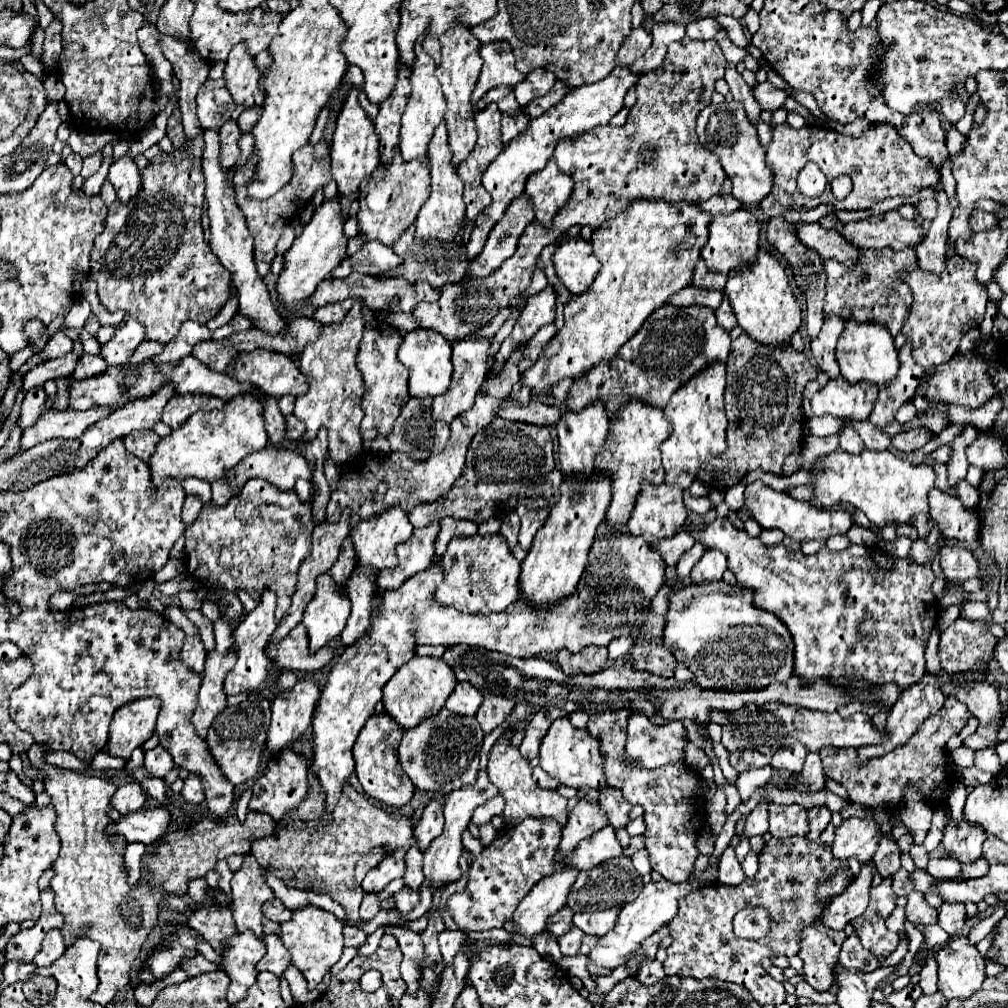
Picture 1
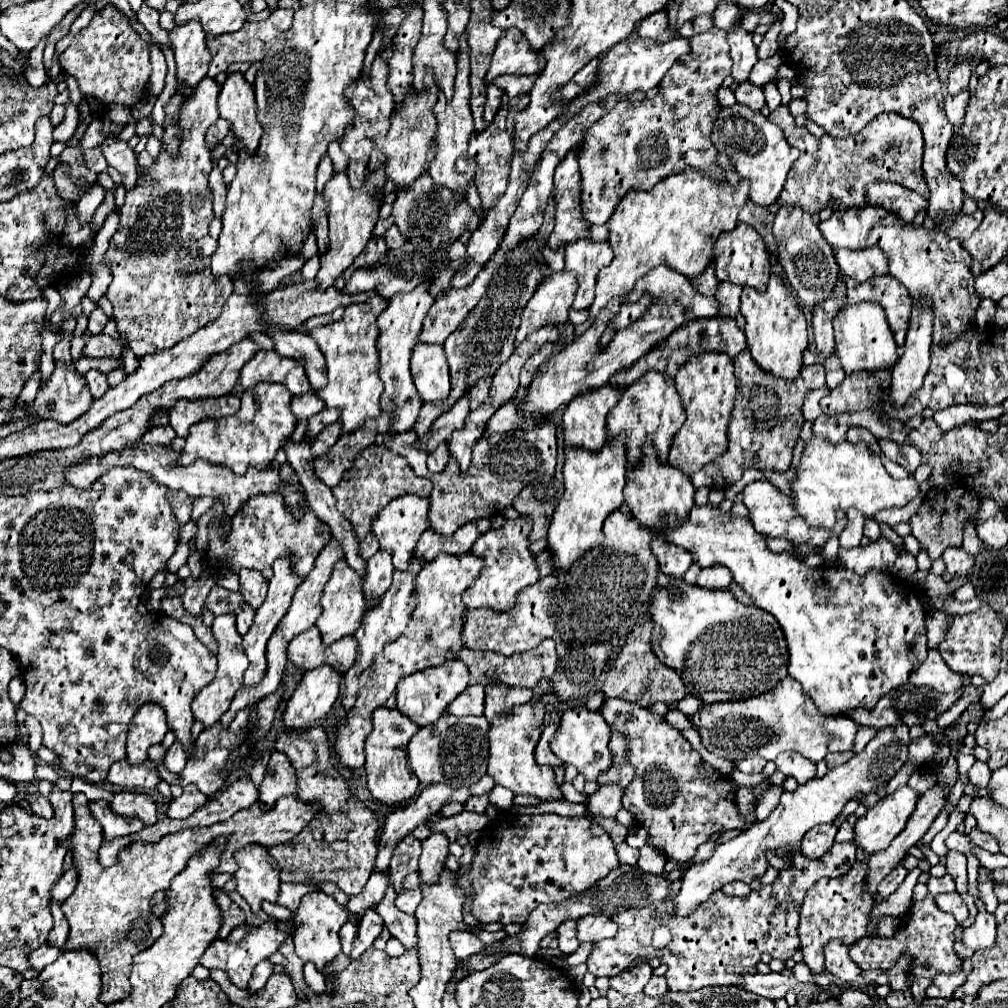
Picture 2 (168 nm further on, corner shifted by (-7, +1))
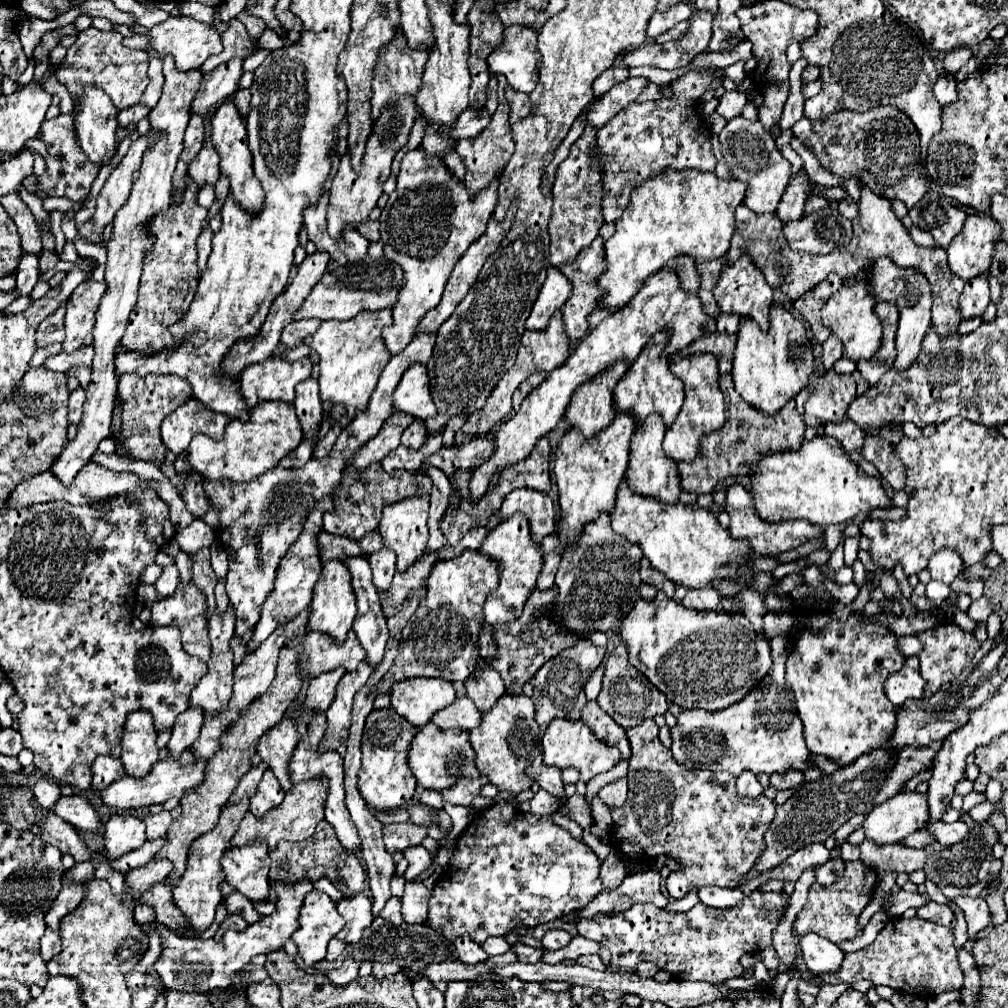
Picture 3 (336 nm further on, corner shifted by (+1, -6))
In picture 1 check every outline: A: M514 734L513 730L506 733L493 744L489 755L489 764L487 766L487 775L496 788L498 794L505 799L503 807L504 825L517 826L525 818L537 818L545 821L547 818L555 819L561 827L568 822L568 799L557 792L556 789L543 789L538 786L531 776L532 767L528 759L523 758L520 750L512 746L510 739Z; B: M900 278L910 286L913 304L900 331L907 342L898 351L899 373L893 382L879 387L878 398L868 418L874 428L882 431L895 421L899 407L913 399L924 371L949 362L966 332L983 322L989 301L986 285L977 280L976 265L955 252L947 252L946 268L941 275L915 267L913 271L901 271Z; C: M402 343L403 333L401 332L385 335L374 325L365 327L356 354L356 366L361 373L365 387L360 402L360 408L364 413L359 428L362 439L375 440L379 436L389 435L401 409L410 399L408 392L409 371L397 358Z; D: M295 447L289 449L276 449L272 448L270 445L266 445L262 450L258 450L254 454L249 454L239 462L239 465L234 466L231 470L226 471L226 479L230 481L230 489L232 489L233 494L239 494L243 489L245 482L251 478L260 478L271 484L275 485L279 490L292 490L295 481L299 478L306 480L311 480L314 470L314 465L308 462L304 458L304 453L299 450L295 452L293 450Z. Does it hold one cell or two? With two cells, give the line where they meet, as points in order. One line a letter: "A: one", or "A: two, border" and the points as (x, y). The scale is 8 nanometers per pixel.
A: one
B: two, border (907, 340), (911, 345), (911, 357), (923, 371)
C: one
D: one

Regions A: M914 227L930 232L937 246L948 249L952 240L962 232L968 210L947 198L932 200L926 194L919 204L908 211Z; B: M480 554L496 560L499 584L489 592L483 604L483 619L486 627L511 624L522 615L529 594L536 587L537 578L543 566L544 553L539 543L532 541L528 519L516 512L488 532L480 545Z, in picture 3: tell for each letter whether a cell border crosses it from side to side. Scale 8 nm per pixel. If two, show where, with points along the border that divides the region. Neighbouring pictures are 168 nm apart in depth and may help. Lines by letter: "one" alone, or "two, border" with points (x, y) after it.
A: one
B: one

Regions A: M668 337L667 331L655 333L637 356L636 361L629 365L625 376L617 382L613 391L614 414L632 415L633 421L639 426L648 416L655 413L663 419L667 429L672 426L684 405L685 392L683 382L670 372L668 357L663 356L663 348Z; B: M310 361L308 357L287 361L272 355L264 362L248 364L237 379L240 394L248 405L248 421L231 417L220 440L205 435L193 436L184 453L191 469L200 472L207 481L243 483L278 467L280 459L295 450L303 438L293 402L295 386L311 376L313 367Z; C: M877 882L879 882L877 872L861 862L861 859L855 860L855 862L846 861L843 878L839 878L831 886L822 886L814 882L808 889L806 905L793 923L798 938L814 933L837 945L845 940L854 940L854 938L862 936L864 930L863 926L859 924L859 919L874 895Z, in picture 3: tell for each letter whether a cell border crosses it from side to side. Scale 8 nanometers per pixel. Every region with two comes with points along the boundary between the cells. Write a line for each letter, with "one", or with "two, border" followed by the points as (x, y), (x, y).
A: one
B: two, border (292, 403), (280, 399), (265, 399), (249, 409)
C: one

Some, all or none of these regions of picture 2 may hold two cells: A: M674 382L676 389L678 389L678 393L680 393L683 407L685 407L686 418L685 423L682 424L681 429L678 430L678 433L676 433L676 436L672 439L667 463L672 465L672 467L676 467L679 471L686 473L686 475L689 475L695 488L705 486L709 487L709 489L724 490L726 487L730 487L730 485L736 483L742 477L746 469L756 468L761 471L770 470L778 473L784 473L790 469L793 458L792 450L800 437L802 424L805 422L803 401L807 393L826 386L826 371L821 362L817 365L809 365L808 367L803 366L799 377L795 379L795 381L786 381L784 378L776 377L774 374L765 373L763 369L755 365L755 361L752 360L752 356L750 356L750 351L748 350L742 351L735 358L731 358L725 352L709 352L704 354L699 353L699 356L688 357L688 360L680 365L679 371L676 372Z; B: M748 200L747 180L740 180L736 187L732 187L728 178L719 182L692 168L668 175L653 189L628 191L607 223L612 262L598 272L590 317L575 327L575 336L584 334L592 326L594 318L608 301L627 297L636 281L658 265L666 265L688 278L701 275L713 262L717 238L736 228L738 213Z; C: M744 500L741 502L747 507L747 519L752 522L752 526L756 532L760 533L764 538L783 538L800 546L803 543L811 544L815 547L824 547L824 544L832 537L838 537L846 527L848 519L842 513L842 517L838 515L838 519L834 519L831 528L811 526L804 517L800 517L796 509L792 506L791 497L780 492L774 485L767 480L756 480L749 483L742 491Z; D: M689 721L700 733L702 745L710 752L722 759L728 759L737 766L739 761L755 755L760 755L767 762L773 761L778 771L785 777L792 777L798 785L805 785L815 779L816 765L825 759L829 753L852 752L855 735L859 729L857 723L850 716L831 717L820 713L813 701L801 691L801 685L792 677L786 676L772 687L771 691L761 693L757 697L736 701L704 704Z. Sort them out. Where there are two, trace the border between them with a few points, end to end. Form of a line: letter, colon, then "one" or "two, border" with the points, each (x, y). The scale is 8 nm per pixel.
A: two, border (733, 358), (732, 366), (737, 381), (734, 405), (727, 424), (725, 450), (690, 476)
B: one
C: one
D: two, border (774, 761), (781, 752), (794, 751), (799, 752), (814, 764)

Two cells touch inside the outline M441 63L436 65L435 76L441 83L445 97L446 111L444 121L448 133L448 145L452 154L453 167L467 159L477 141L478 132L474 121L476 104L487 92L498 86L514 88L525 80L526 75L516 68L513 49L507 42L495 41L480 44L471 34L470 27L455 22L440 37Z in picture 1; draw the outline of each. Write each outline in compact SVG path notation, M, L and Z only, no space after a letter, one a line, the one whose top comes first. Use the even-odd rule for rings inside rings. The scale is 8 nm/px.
M459 21L455 22L440 37L441 63L436 65L435 76L441 83L445 97L446 111L444 121L448 133L448 145L452 154L453 167L467 159L477 141L478 132L474 121L475 106L470 104L470 96L481 73L483 59L479 49L482 46L471 34L470 27L465 27Z
M495 41L479 49L483 59L481 73L470 96L470 104L476 106L487 92L498 86L514 88L525 80L526 75L516 68L513 49L507 42Z

